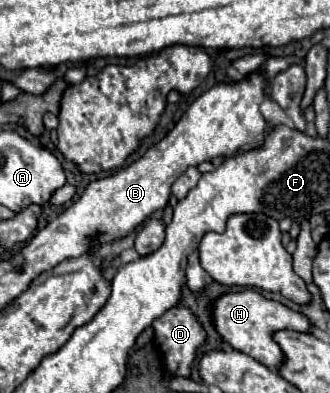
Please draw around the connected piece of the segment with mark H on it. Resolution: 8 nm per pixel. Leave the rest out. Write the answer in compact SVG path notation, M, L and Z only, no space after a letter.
M241 290L231 292L215 302L215 326L217 332L223 336L227 344L231 344L235 350L249 354L257 362L265 364L267 368L281 368L285 364L285 354L279 348L279 344L273 340L273 334L277 330L295 330L295 332L311 332L311 322L301 312L295 312L281 302L273 302L263 298L255 290Z

